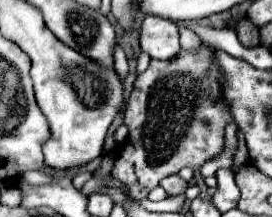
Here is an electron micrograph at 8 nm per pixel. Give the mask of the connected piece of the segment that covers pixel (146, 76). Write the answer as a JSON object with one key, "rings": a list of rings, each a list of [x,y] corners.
{"rings":[[[181,51],[173,61],[151,59],[147,71],[137,75],[135,89],[125,105],[129,139],[117,157],[111,175],[121,179],[137,201],[145,199],[163,177],[183,167],[201,167],[203,161],[225,149],[225,125],[231,121],[229,105],[223,101],[219,69],[213,53]]]}

